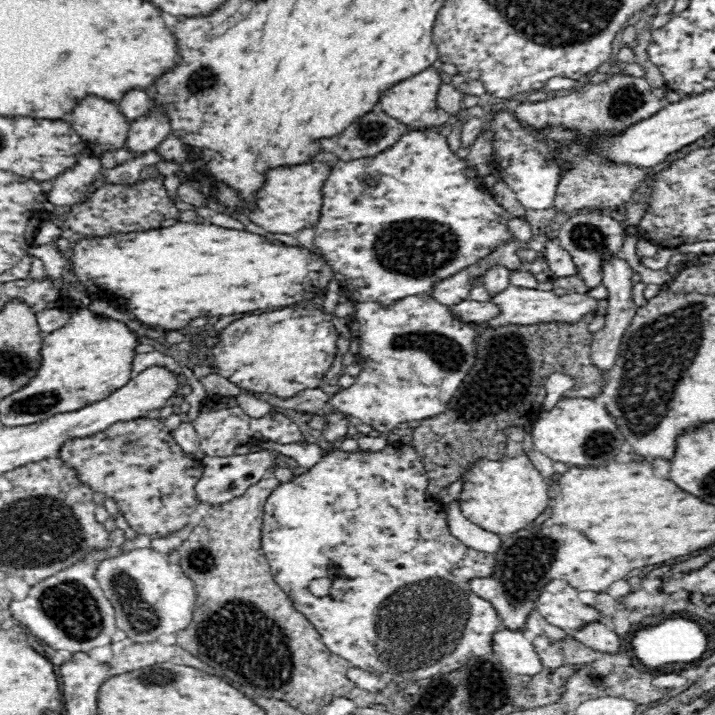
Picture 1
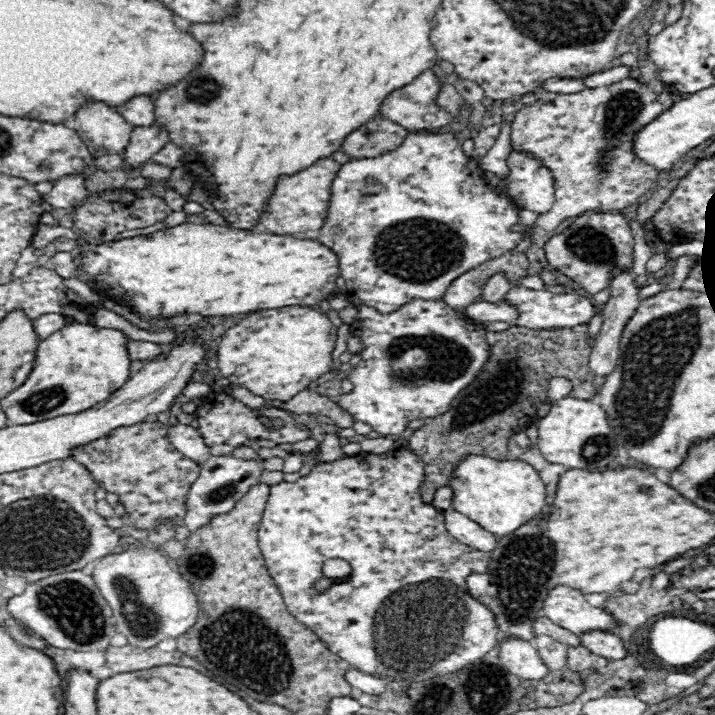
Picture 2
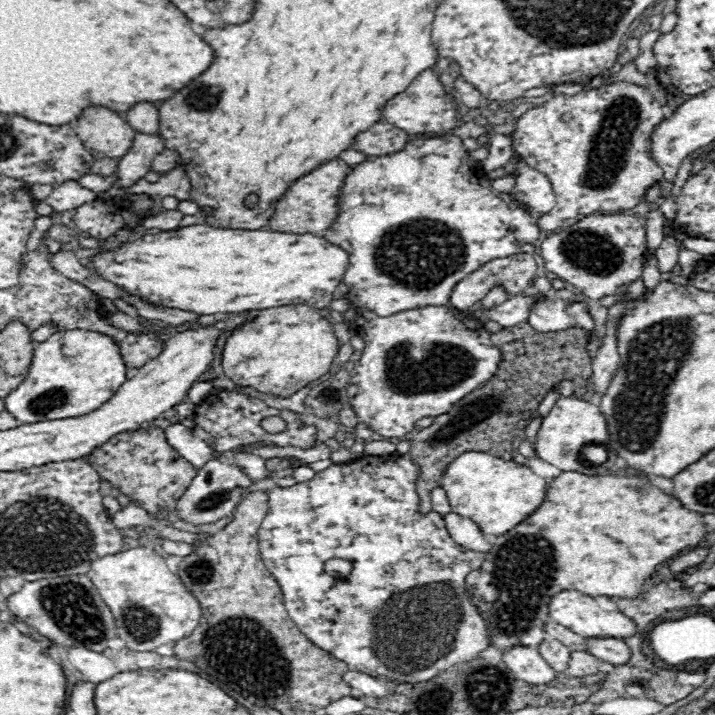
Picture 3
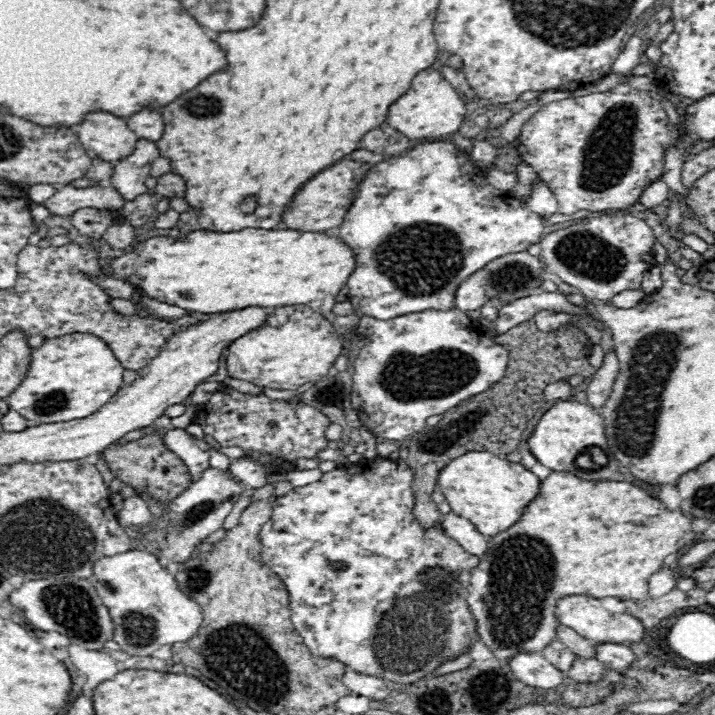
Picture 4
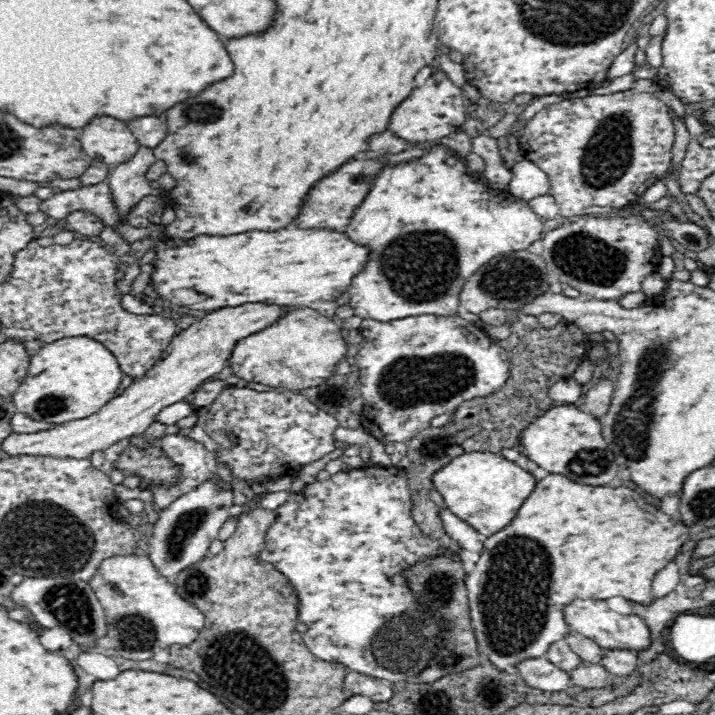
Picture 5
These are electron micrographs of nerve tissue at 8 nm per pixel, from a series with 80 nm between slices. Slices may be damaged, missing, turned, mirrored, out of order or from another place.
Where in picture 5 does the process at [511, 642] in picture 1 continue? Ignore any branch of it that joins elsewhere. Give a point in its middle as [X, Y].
[540, 673]

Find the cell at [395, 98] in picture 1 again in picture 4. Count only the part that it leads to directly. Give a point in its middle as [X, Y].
[432, 109]

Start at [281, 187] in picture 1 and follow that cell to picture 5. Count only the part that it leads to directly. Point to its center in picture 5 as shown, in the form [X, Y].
[330, 204]

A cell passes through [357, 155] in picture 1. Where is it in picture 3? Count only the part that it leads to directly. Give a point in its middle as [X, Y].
[383, 139]

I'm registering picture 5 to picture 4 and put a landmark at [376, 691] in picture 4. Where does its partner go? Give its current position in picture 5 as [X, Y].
[376, 691]

